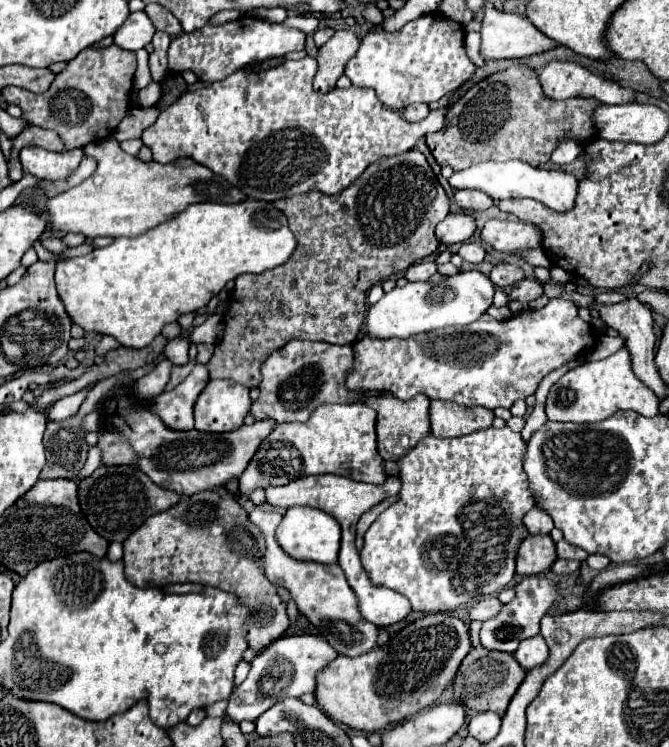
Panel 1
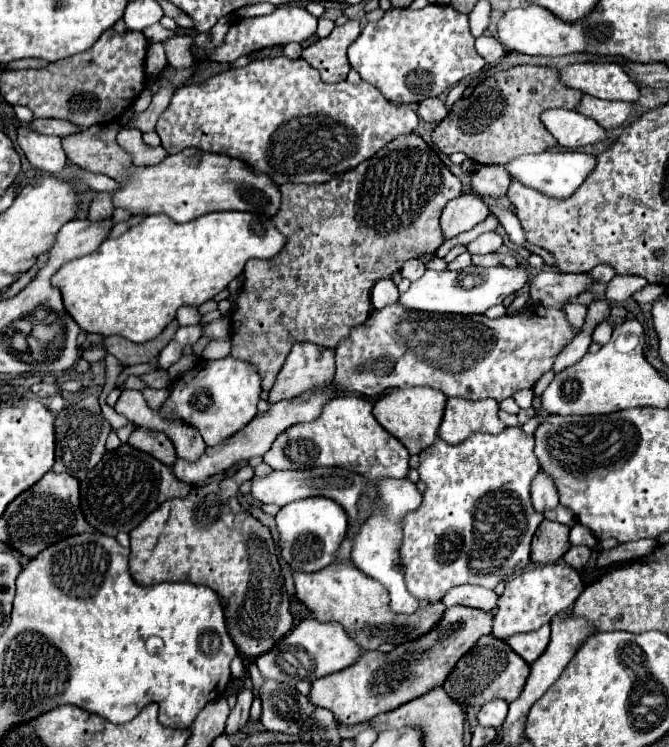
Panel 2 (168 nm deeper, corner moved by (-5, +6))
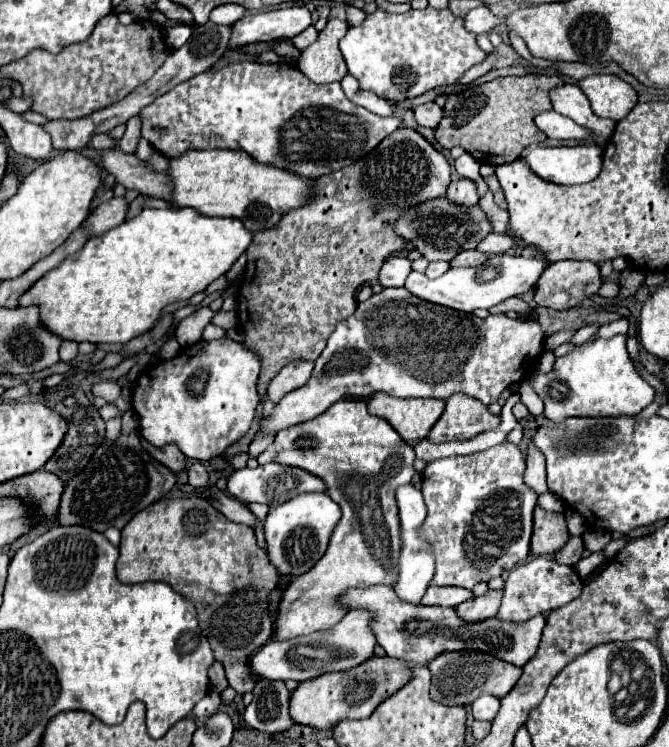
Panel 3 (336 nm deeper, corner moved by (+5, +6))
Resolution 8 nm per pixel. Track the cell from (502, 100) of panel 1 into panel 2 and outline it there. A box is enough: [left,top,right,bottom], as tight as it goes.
[432,66,584,164]

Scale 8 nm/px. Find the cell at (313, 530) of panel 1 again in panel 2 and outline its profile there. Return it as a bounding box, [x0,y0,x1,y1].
[276,498,348,572]

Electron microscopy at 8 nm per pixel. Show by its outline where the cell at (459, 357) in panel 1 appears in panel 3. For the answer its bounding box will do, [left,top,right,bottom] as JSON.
[260,288,544,432]

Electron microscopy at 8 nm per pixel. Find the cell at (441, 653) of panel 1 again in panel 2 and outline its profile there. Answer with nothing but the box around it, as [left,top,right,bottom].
[310,606,492,724]

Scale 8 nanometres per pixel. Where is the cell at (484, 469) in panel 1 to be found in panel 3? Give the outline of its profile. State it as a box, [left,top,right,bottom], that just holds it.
[422,444,538,590]

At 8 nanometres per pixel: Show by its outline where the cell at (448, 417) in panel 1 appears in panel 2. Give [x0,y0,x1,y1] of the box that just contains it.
[438,398,504,444]

